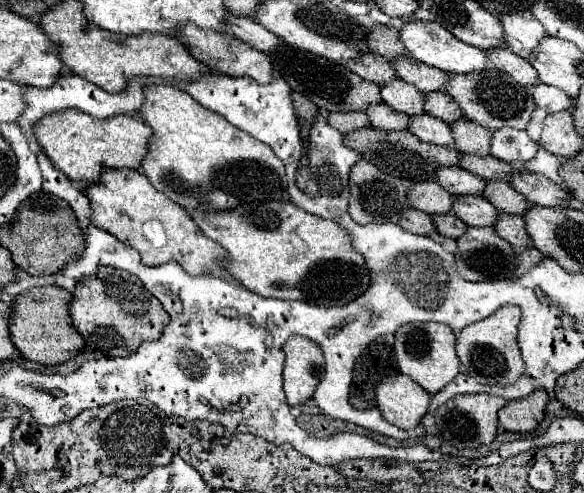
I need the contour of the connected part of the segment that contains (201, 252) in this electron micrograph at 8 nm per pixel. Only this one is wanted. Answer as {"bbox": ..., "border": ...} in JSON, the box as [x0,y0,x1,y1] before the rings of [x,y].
{"bbox":[86,171,224,275],"border":[[[102,171],[96,183],[86,185],[86,197],[92,209],[92,225],[112,233],[118,241],[134,247],[140,253],[142,263],[160,265],[176,261],[190,275],[202,275],[220,269],[218,257],[224,255],[224,249],[202,235],[188,211],[154,189],[154,185],[140,171]]]}

